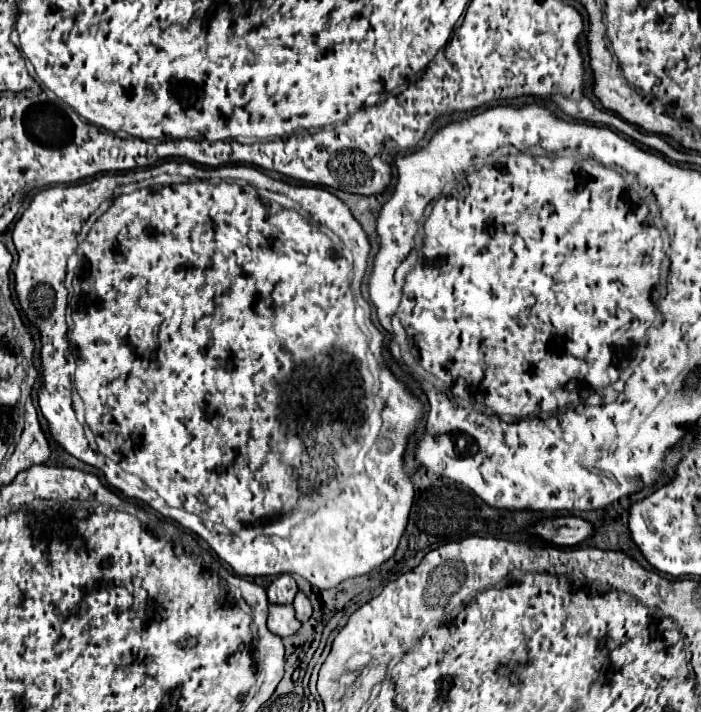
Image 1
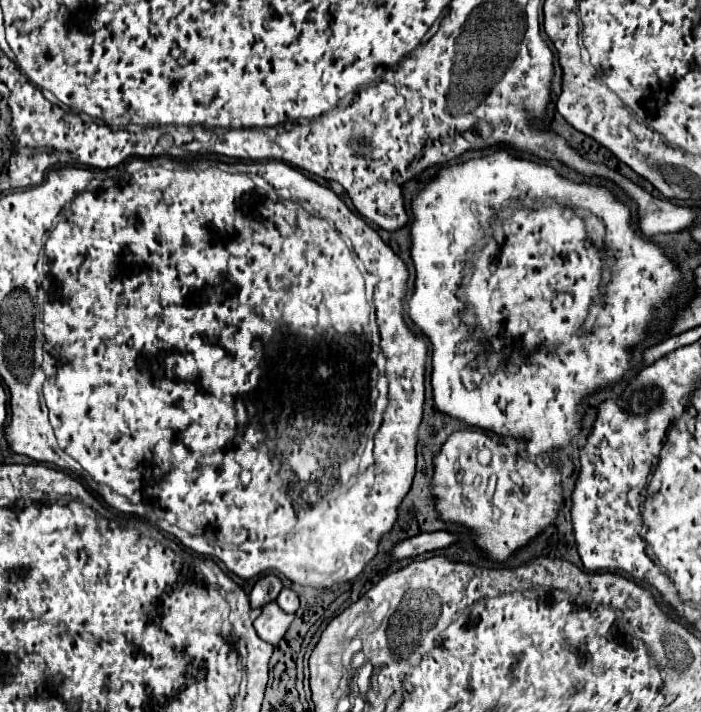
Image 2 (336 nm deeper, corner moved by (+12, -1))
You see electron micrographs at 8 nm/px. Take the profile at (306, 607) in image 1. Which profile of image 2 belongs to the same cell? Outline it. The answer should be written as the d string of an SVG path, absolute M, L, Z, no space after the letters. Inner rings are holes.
M284 588L284 590L280 592L280 596L276 598L276 602L278 602L278 606L280 606L284 612L294 614L294 612L298 610L298 594L296 594L294 590L290 590L290 588Z

